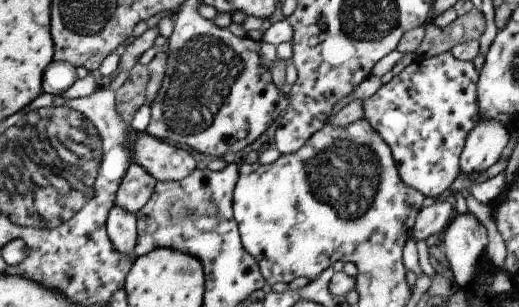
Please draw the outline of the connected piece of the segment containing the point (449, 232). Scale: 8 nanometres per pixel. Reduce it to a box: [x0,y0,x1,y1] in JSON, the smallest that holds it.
[439,212,486,287]

